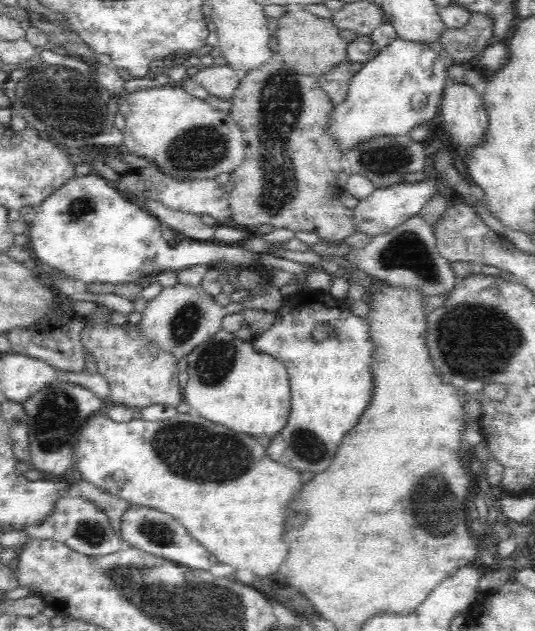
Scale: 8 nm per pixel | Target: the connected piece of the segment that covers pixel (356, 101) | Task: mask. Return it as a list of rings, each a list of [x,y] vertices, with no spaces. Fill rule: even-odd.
[[[397,37],[382,50],[379,50],[370,62],[362,64],[362,69],[353,75],[349,92],[340,105],[333,106],[326,131],[334,137],[338,149],[342,151],[341,164],[347,171],[349,164],[345,154],[357,144],[377,136],[408,135],[411,130],[422,123],[429,123],[436,116],[442,104],[445,88],[448,86],[447,68],[440,62],[435,48],[421,42],[409,42]]]

